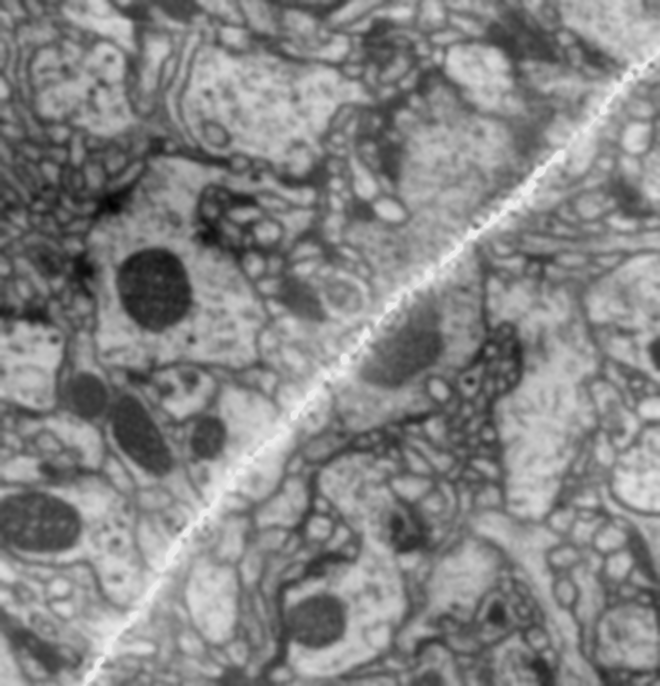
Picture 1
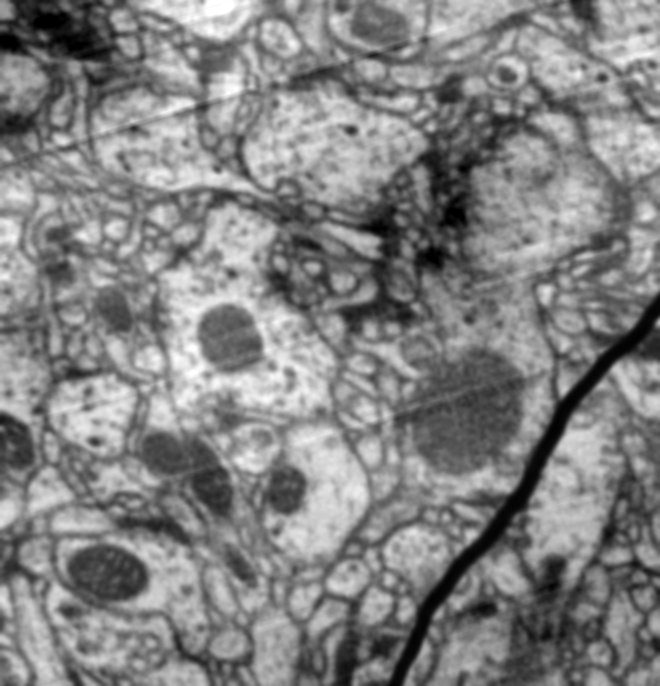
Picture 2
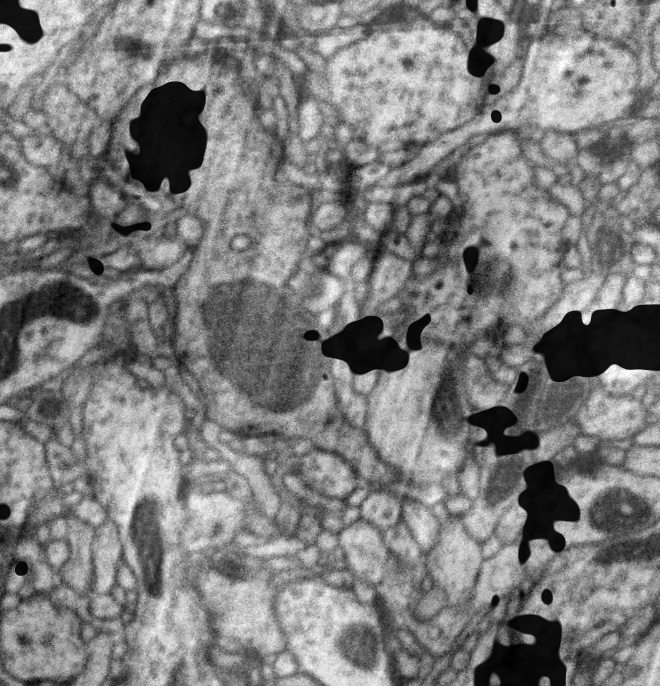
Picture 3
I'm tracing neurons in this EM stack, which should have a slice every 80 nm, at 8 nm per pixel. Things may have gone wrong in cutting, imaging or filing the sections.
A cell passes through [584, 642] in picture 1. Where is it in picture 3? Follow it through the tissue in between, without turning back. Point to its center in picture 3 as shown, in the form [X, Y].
[78, 572]

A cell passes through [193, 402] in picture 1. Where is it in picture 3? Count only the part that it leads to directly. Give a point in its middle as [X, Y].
[483, 392]

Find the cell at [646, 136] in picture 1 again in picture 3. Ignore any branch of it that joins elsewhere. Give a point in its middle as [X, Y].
[43, 151]

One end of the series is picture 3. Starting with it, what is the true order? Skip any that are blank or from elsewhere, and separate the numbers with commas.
3, 2, 1

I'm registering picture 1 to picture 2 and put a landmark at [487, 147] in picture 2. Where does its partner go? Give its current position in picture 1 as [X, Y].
[411, 91]

